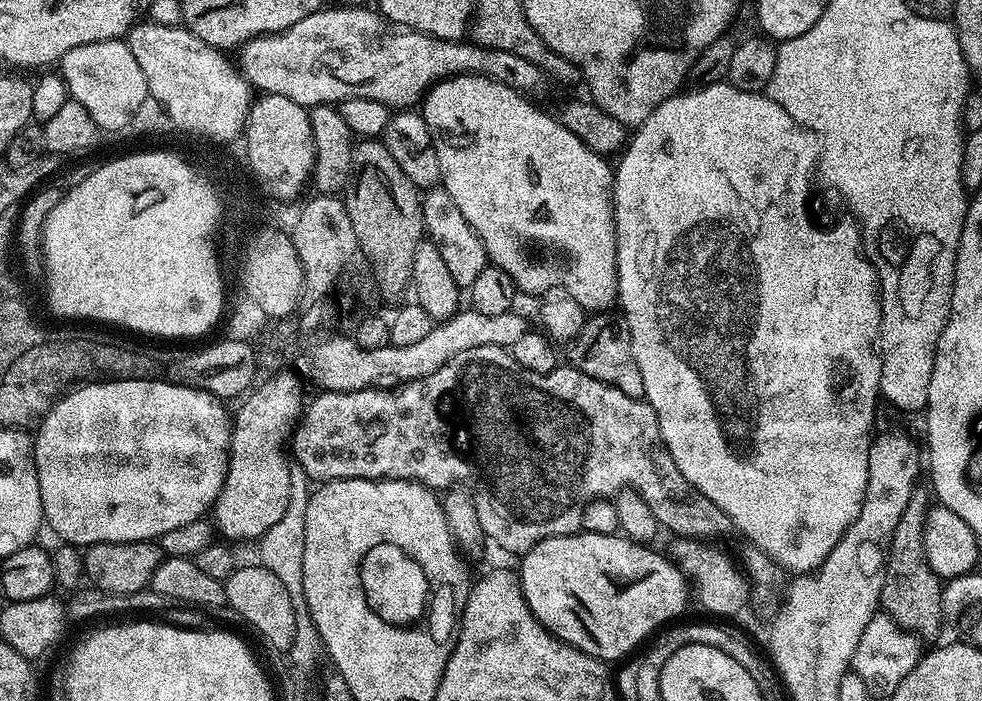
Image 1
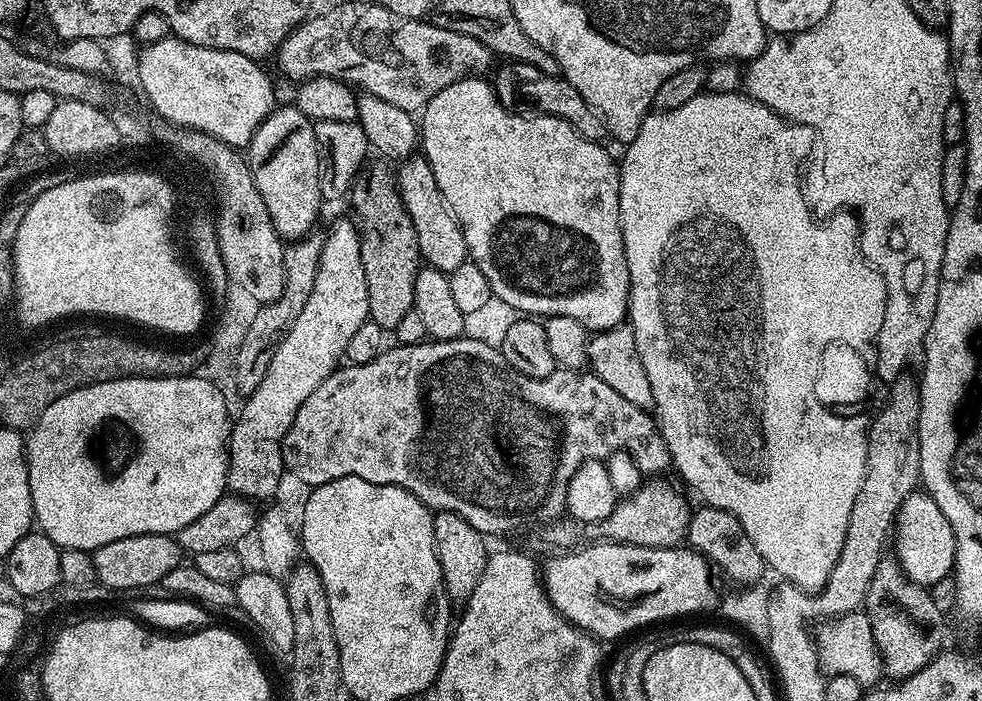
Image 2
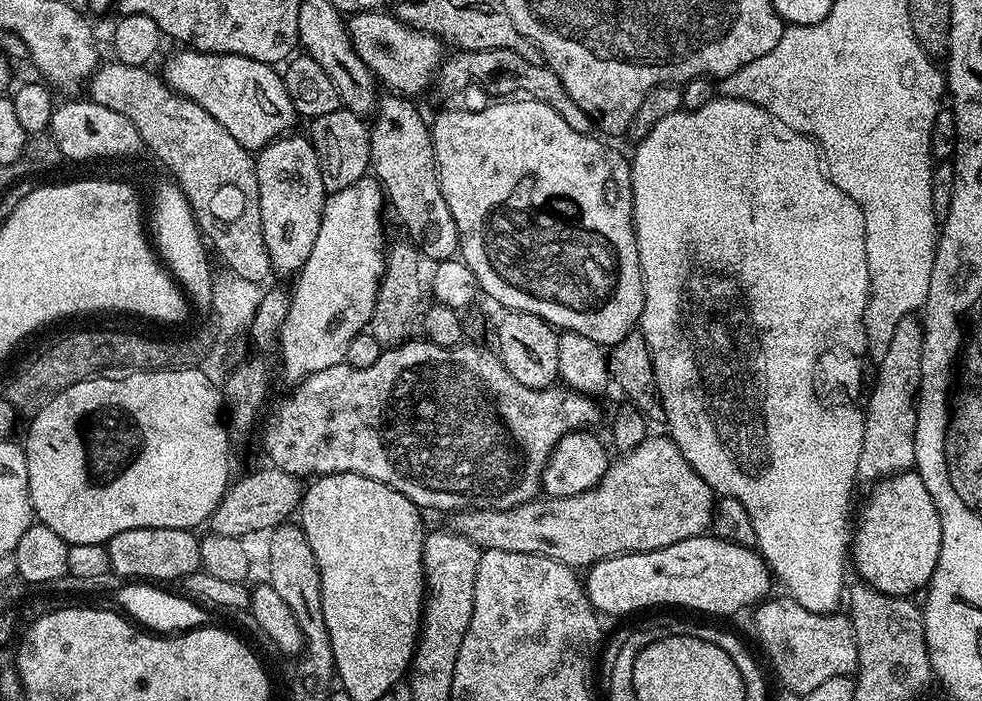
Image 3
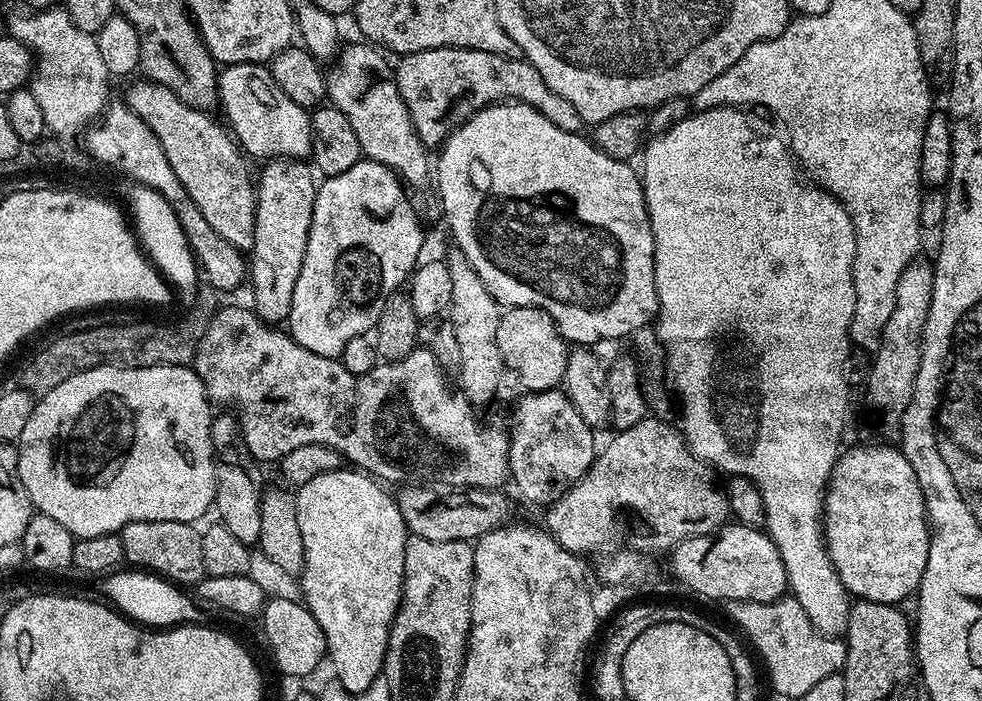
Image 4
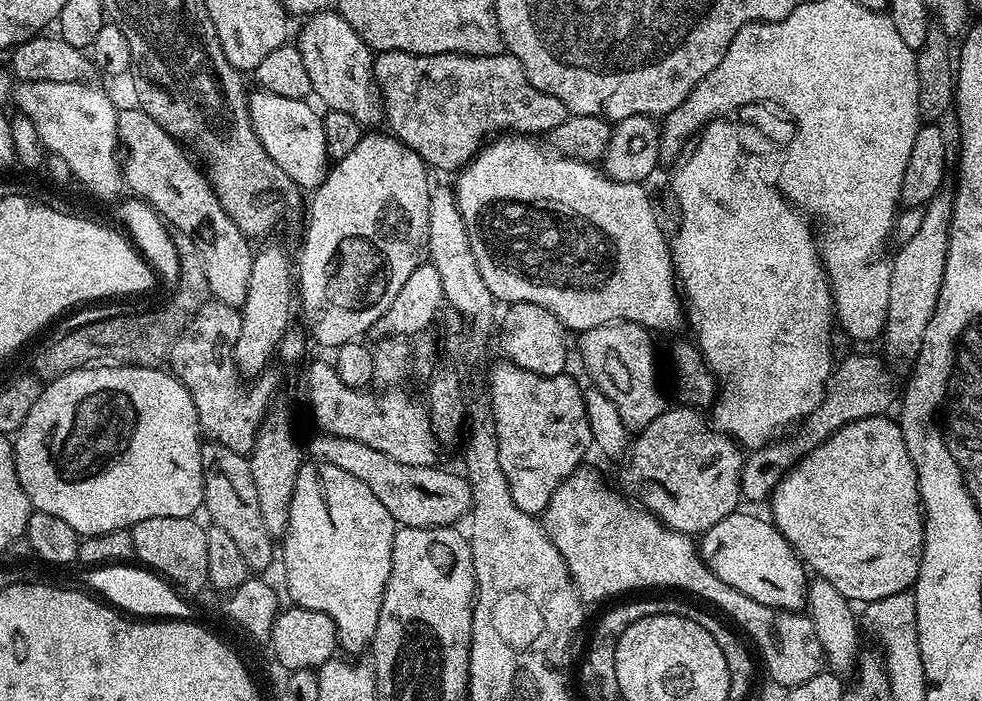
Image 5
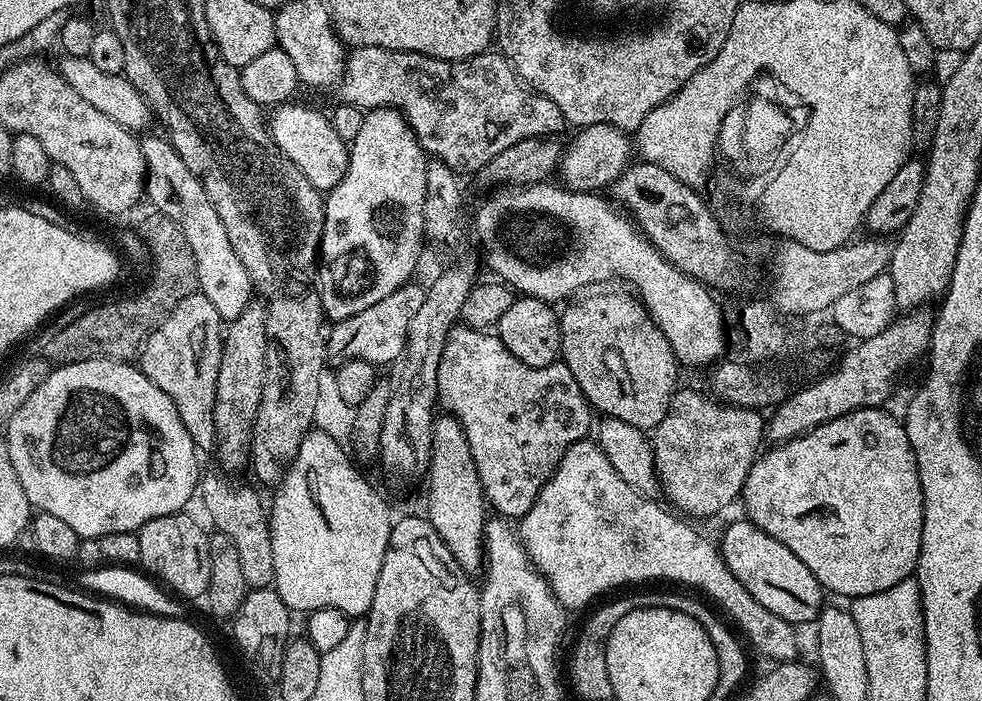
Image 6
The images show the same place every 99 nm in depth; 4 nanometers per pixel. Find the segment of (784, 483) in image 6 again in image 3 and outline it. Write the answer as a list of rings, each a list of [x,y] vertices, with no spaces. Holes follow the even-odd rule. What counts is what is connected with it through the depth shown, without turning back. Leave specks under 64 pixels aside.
[[[901,470],[895,476],[879,481],[880,484],[868,496],[864,509],[860,512],[860,521],[855,521],[854,531],[850,536],[850,560],[856,563],[859,579],[874,590],[885,592],[888,596],[908,598],[919,590],[927,589],[932,581],[934,570],[938,566],[938,554],[942,550],[942,522],[938,510],[934,506],[934,498],[930,498],[930,490],[926,490],[926,482],[922,482],[920,473],[915,470]]]

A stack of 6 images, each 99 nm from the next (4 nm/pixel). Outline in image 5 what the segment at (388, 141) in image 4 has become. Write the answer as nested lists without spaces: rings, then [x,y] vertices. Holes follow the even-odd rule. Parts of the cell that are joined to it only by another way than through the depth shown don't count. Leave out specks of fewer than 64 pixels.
[[[329,10],[309,15],[303,21],[300,28],[300,40],[298,47],[302,60],[306,64],[306,71],[310,76],[311,95],[317,97],[325,105],[325,109],[342,114],[350,114],[350,118],[357,120],[361,126],[376,126],[385,119],[384,106],[380,98],[380,93],[376,87],[376,79],[372,76],[372,61],[374,53],[358,34],[354,34],[354,26],[342,18],[339,11]]]

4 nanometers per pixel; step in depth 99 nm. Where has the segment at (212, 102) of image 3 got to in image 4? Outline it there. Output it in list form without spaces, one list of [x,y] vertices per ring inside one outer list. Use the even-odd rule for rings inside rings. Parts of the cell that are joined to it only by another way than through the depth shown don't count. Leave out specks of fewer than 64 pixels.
[[[229,64],[219,69],[218,83],[220,85],[219,105],[222,108],[224,106],[224,112],[229,120],[227,123],[241,149],[249,157],[257,156],[260,162],[268,162],[273,158],[304,158],[311,153],[312,121],[309,113],[283,92],[282,87],[272,76],[271,67],[263,64]]]

